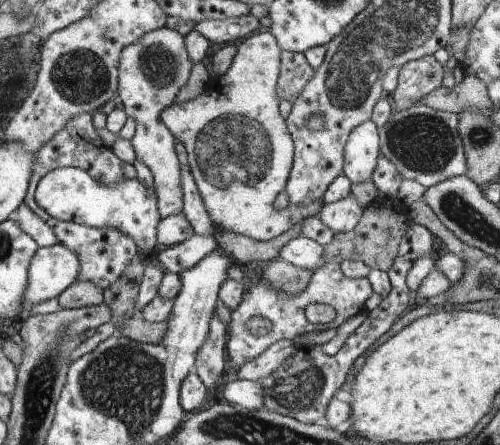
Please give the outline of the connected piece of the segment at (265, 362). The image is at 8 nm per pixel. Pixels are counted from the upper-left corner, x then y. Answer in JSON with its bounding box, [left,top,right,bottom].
[237,340,299,382]

